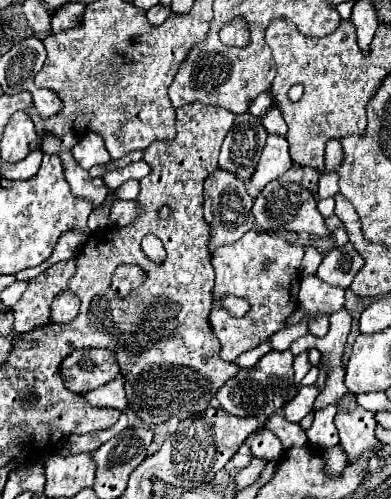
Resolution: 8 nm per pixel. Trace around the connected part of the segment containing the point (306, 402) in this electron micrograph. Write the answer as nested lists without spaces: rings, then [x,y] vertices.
[[[319,362],[319,380],[317,384],[311,386],[301,386],[297,396],[285,404],[285,418],[289,422],[299,422],[303,416],[307,416],[313,408],[313,400],[317,398],[317,394],[325,388],[325,380],[329,376],[329,364],[327,362]]]

